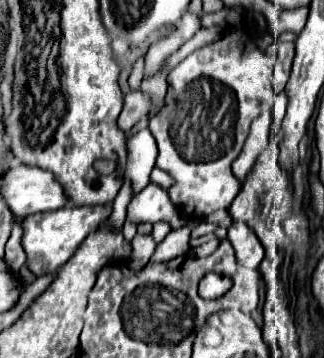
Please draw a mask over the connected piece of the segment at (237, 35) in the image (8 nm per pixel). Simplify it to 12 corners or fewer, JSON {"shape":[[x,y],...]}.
{"shape":[[249,22],[167,78],[149,130],[171,202],[227,210],[275,58]]}

